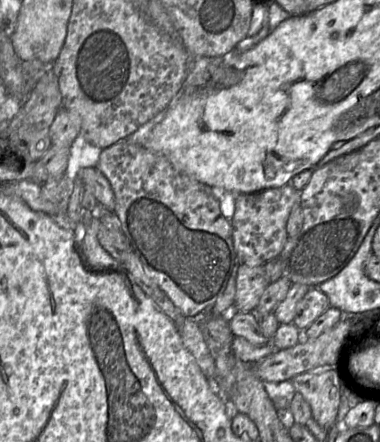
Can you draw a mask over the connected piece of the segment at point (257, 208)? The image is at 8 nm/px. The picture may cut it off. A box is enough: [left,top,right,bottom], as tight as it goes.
[231,184,301,266]

